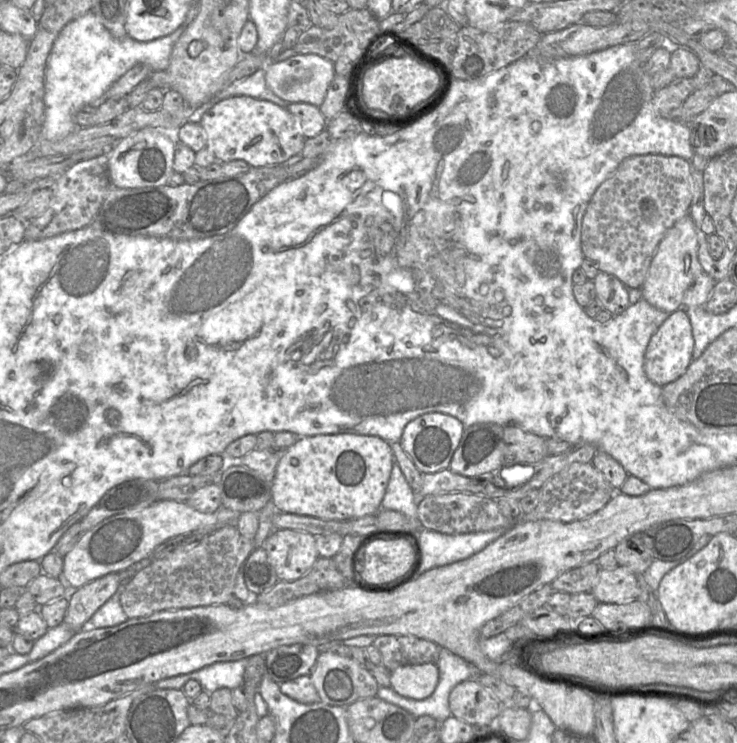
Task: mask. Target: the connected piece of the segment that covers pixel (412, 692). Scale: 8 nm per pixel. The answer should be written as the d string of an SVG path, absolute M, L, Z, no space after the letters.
M435 662L401 665L390 673L390 687L399 695L421 700L429 697L438 683Z

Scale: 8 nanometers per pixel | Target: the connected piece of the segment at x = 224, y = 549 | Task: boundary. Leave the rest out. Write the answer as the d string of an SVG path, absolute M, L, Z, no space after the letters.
M236 525L225 526L205 537L183 543L123 582L122 609L131 619L164 610L226 604L235 597L237 574L254 549L254 540L242 536Z

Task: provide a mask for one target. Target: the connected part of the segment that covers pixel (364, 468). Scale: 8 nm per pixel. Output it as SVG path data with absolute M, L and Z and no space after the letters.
M377 436L300 437L278 463L271 483L271 503L280 513L321 520L355 520L376 515L381 509L394 463L390 443Z

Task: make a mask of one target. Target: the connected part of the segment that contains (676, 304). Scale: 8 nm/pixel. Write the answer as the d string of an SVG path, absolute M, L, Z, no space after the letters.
M690 215L677 221L660 241L643 285L640 290L642 298L653 307L672 313L682 308L685 293L694 280L700 276L703 269L698 260L698 243L700 231L695 226Z

